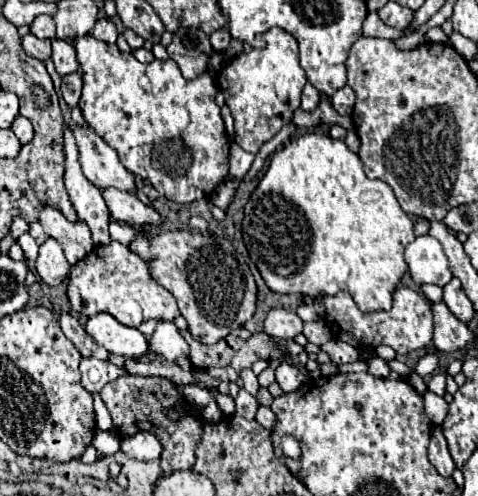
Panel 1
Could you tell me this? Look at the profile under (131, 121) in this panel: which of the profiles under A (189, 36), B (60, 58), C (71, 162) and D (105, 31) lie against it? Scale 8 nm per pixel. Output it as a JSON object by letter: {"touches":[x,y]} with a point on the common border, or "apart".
{"A":{"touches":[181,72]},"B":{"touches":[76,54]},"C":"apart","D":{"touches":[101,40]}}

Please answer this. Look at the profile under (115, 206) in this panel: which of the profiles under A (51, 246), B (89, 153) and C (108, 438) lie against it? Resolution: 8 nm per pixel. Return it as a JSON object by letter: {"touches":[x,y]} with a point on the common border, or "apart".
{"A":"apart","B":{"touches":[118,189]},"C":"apart"}

